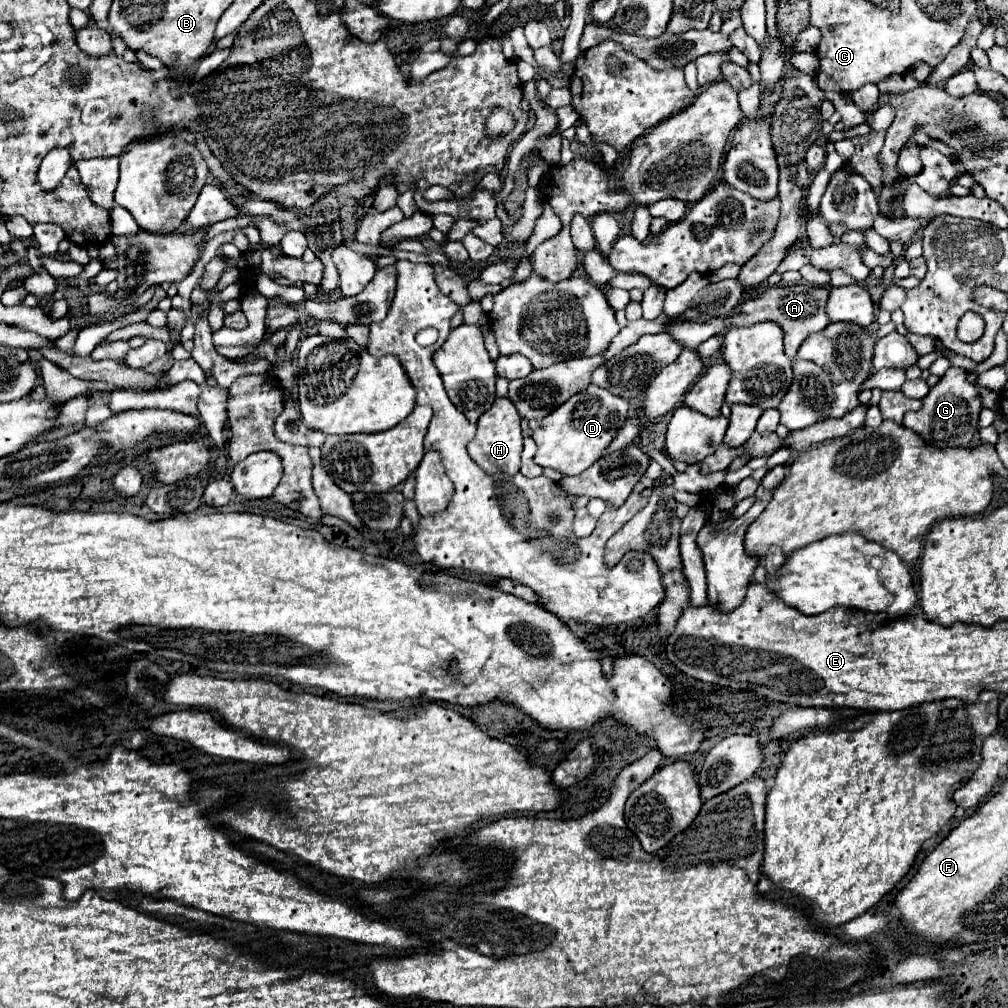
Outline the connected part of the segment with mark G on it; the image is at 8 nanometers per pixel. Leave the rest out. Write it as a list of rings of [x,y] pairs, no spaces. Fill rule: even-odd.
[[[951,366],[947,374],[939,380],[939,384],[933,386],[929,394],[923,398],[923,408],[919,412],[909,412],[903,418],[903,426],[923,436],[923,440],[929,446],[953,448],[953,446],[961,446],[961,428],[967,428],[969,424],[977,424],[979,410],[981,410],[981,398],[977,386],[967,382],[965,370]]]

